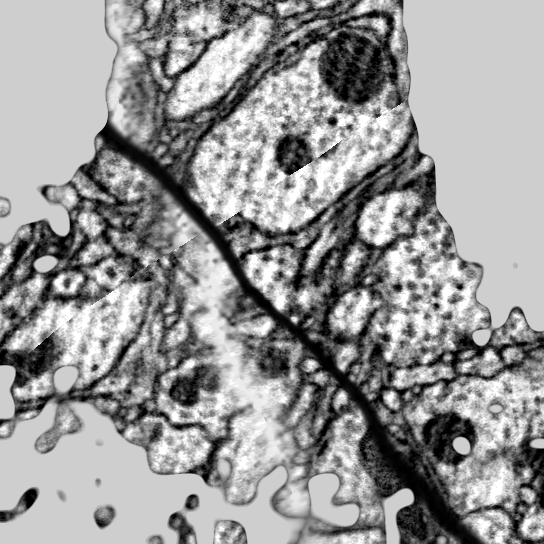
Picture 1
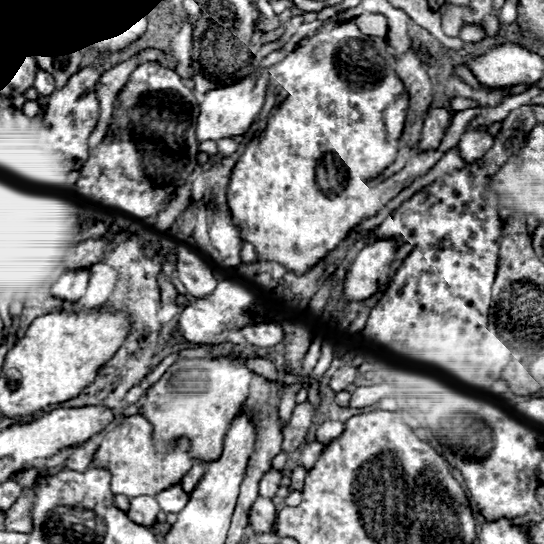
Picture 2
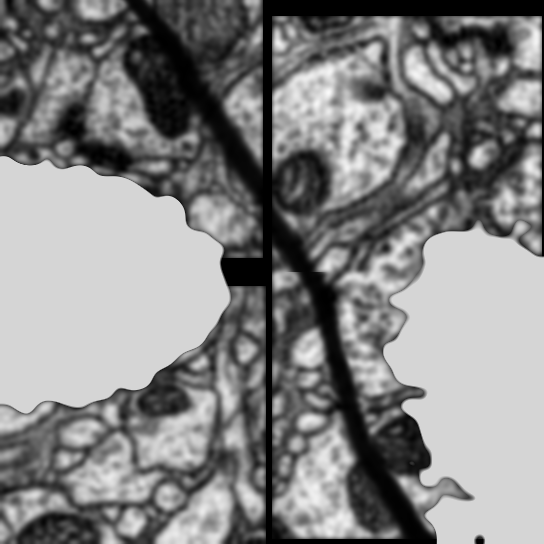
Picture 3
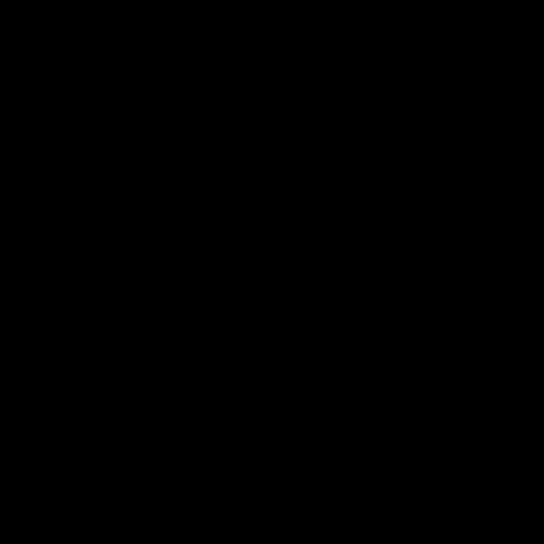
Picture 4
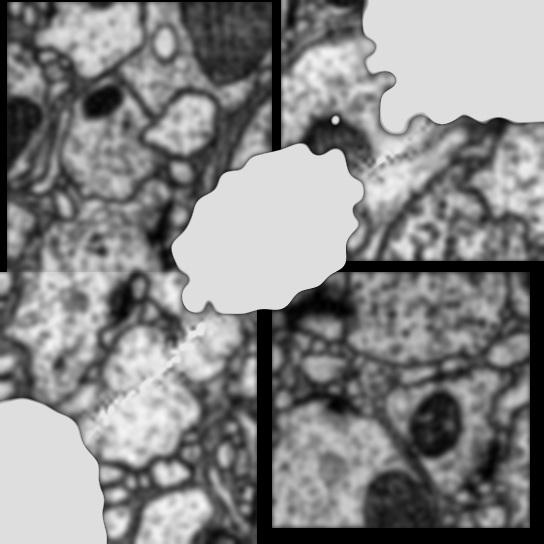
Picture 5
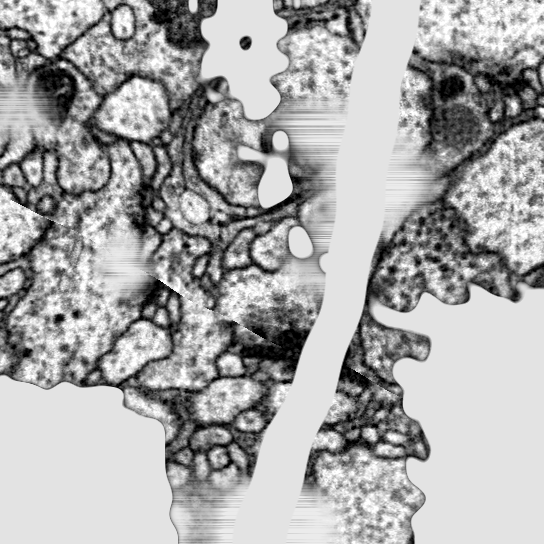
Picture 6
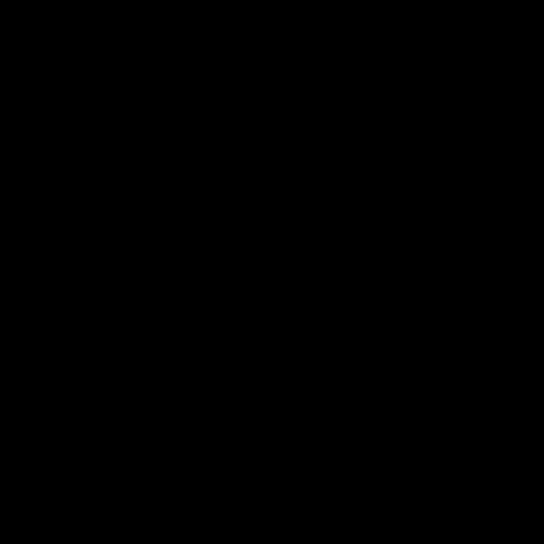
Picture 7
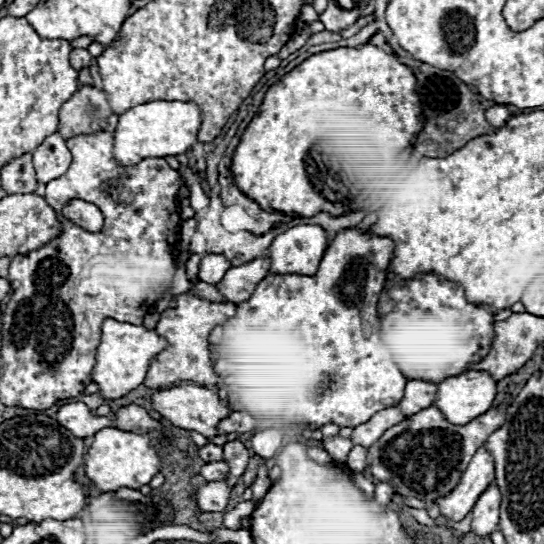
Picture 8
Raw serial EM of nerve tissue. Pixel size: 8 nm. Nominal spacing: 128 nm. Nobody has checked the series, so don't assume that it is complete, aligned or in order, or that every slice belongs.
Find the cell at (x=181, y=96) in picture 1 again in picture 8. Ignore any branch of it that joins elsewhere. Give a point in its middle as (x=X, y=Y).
(x=160, y=129)

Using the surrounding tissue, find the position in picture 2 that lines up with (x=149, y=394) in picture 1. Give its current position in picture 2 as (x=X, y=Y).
(x=143, y=396)

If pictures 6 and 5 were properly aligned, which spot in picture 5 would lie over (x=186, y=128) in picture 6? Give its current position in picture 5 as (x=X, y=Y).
(x=224, y=150)

